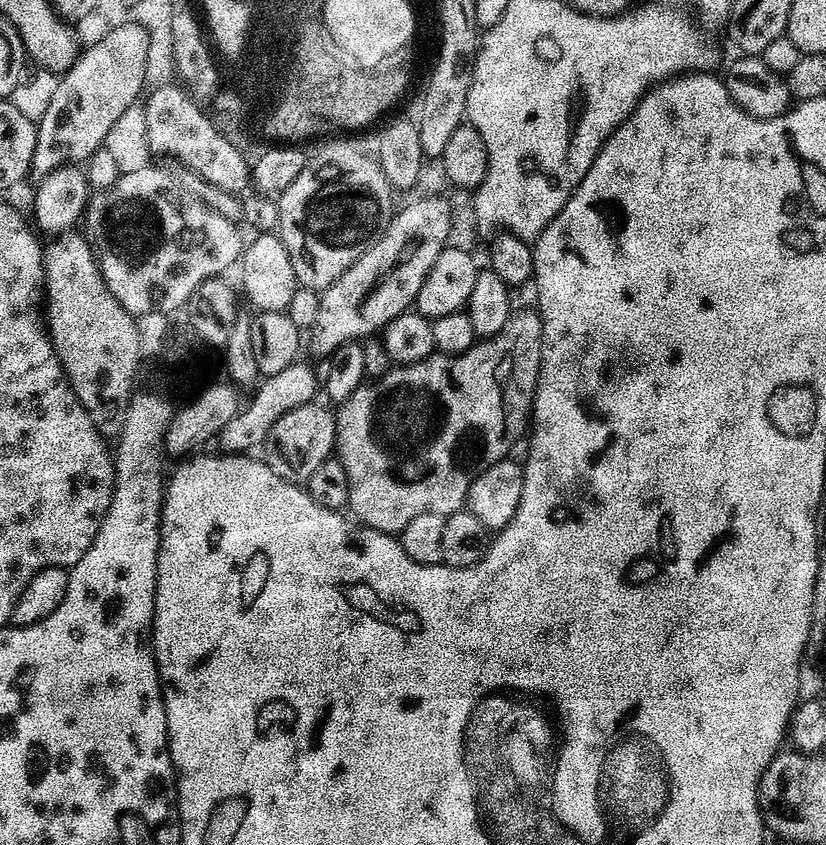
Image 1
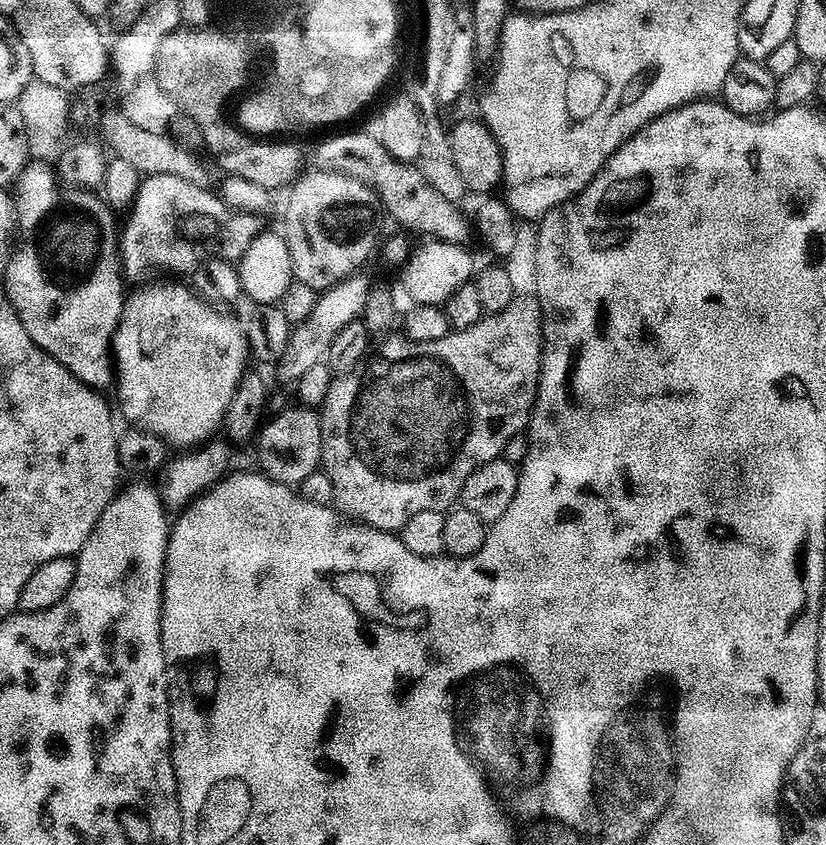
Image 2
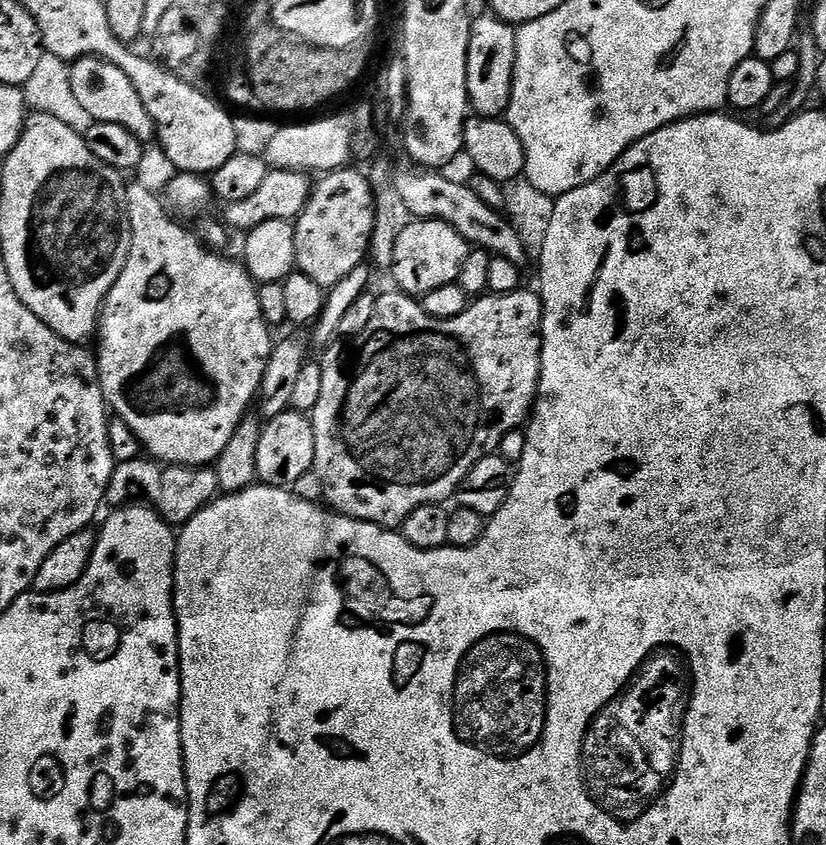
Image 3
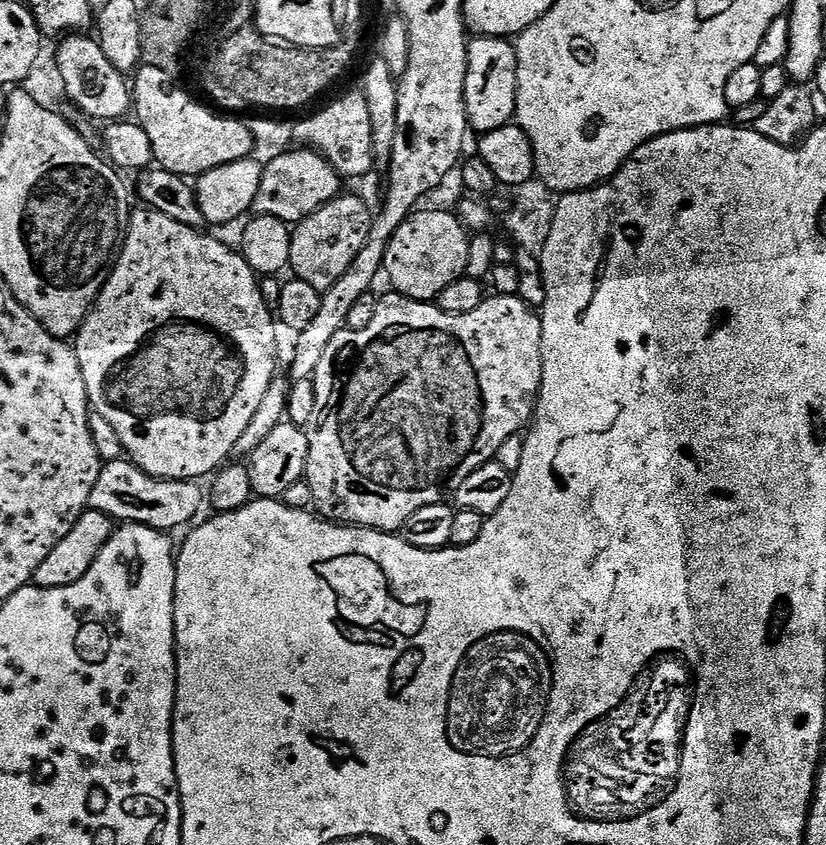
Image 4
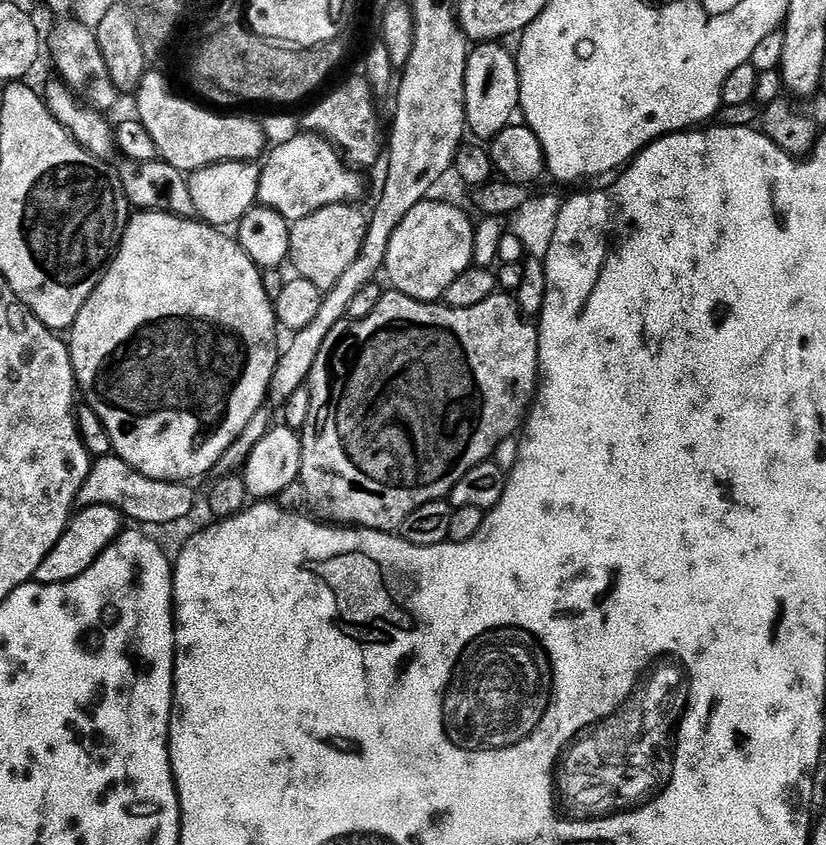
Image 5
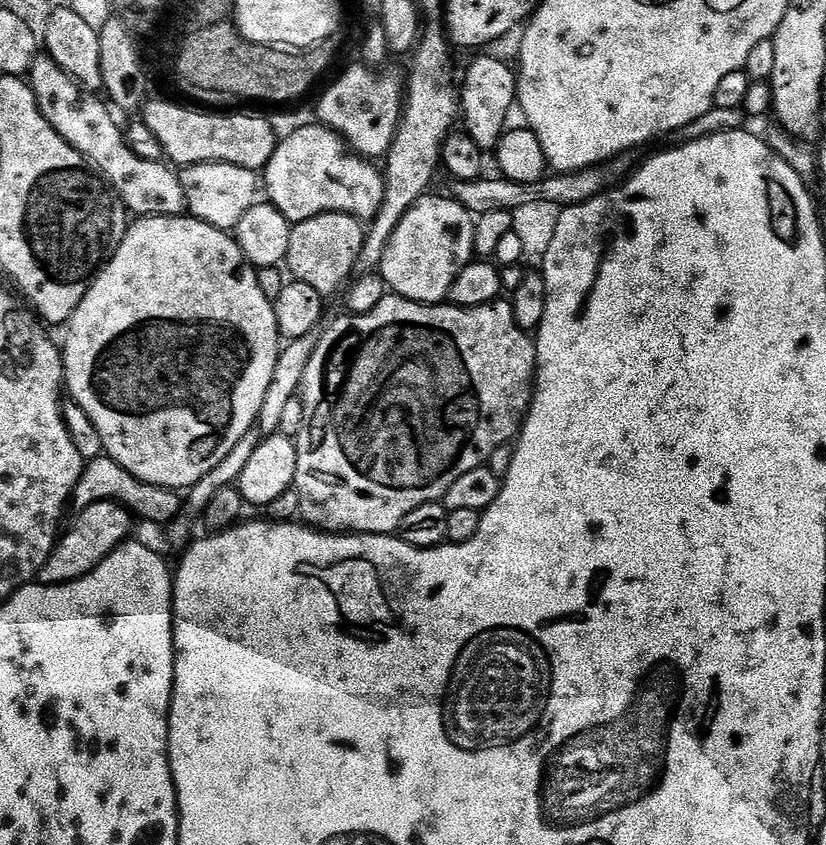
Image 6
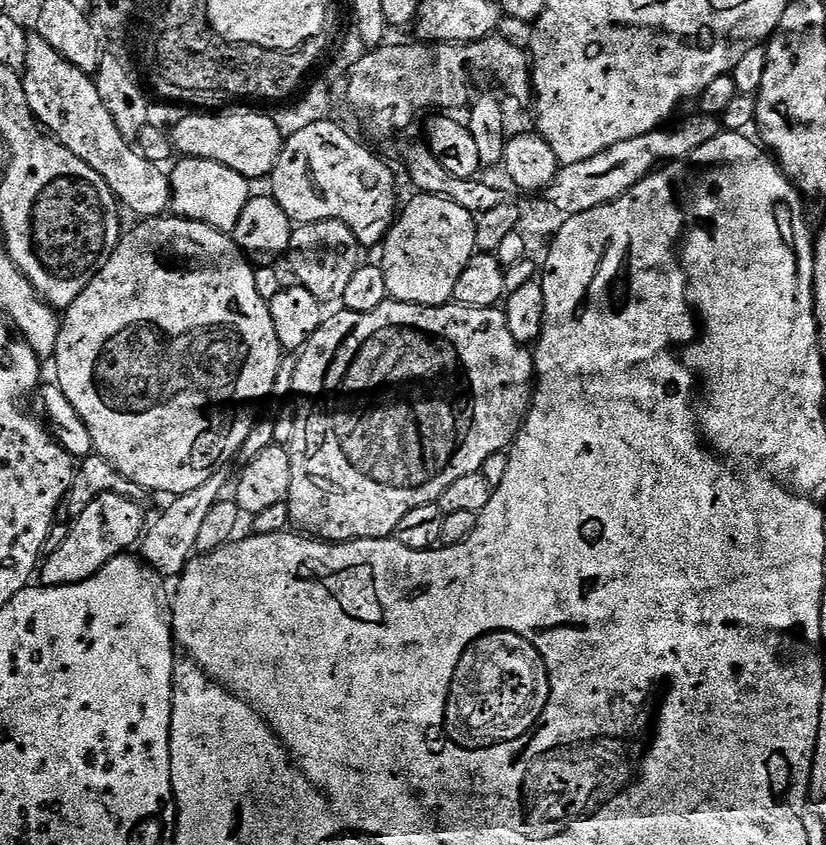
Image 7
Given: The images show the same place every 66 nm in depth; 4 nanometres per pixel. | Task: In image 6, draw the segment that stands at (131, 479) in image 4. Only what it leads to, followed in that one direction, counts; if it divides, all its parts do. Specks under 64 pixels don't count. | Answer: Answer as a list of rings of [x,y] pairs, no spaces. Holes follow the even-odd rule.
[[[105,454],[103,456],[93,456],[85,463],[82,474],[78,478],[78,486],[74,486],[72,491],[70,504],[73,509],[76,507],[75,511],[77,513],[81,513],[98,502],[110,500],[124,505],[133,517],[140,519],[141,516],[142,519],[149,520],[152,524],[168,526],[176,517],[181,515],[182,496],[181,498],[180,496],[179,491],[147,484],[138,478],[134,478],[134,474],[130,474],[130,470],[118,466],[118,462],[114,462]]]

